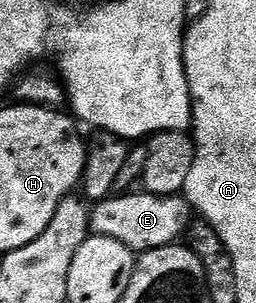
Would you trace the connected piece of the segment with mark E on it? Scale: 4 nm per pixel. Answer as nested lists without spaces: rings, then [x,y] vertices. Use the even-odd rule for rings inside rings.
[[[144,190],[111,194],[106,200],[96,201],[89,214],[89,230],[92,235],[115,238],[115,242],[123,242],[123,246],[135,254],[178,243],[186,235],[190,223],[191,209],[184,195],[160,196]]]

